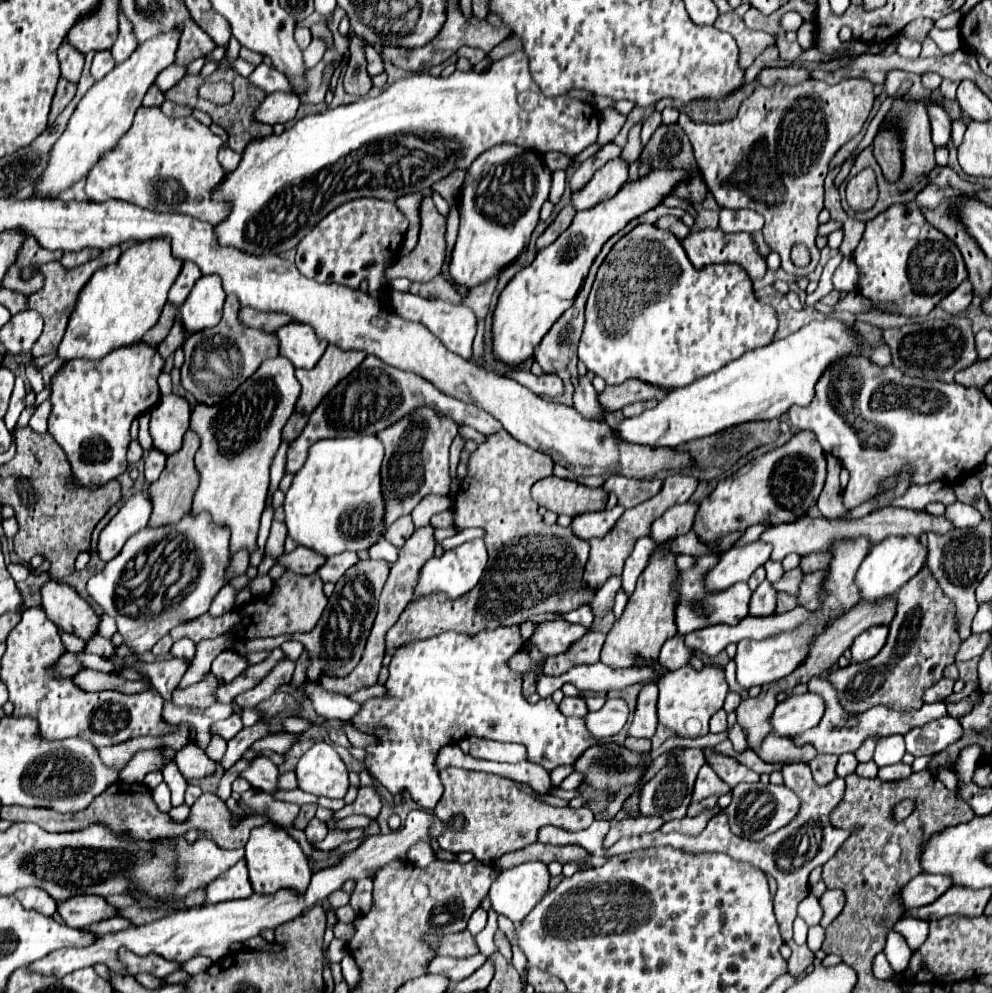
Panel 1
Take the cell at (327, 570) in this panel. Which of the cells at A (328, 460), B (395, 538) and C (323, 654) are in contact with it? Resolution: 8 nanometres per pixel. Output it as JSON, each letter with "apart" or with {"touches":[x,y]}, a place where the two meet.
{"A":{"touches":[342,552]},"B":"apart","C":{"touches":[346,570]}}

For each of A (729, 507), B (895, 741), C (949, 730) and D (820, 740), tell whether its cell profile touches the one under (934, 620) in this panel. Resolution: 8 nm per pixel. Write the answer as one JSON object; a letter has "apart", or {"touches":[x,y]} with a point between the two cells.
{"A":"apart","B":"apart","C":"apart","D":{"touches":[868,708]}}

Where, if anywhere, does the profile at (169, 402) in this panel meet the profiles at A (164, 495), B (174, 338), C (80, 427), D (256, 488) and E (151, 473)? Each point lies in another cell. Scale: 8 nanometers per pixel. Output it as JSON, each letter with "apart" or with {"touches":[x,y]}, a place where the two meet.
{"A":{"touches":[181,444]},"B":"apart","C":{"touches":[156,404]},"D":{"touches":[190,419]},"E":{"touches":[160,450]}}

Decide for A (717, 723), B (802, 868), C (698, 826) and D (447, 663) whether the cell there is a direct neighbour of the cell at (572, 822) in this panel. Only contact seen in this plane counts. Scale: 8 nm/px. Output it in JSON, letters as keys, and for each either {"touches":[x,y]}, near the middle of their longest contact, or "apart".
{"A":"apart","B":{"touches":[562,828]},"C":"apart","D":{"touches":[442,790]}}

